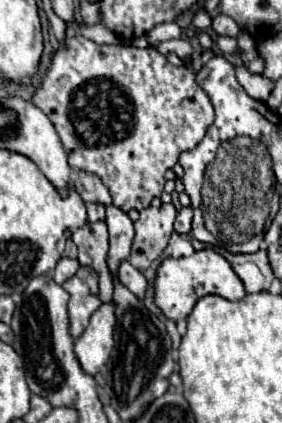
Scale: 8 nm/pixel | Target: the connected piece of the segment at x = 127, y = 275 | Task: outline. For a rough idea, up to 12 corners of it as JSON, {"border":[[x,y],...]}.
{"border":[[128,261],[120,265],[118,279],[136,297],[144,299],[148,281]]}

